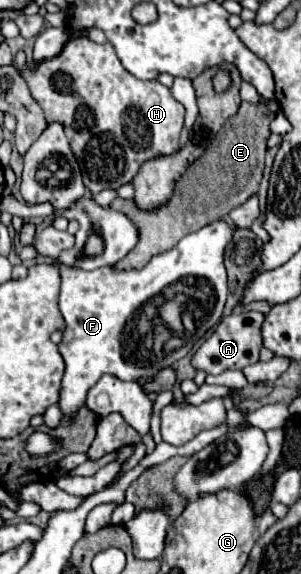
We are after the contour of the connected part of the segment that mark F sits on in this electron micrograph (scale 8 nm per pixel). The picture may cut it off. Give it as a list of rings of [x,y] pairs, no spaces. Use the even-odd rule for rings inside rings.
[[[225,220],[213,222],[199,232],[187,234],[175,248],[153,256],[141,270],[113,270],[113,266],[83,270],[79,266],[67,266],[53,262],[61,274],[61,296],[59,310],[65,318],[65,332],[59,344],[59,352],[65,360],[65,376],[59,390],[59,410],[65,418],[75,418],[81,410],[89,388],[103,376],[113,374],[121,380],[137,380],[141,376],[153,376],[163,368],[173,366],[181,360],[193,344],[213,328],[227,300],[227,274],[223,266],[223,250],[231,240],[233,226]],[[167,286],[179,286],[179,294],[187,296],[189,318],[193,320],[191,332],[171,334],[163,344],[159,366],[153,350],[153,336],[143,336],[139,330],[139,312]]]

